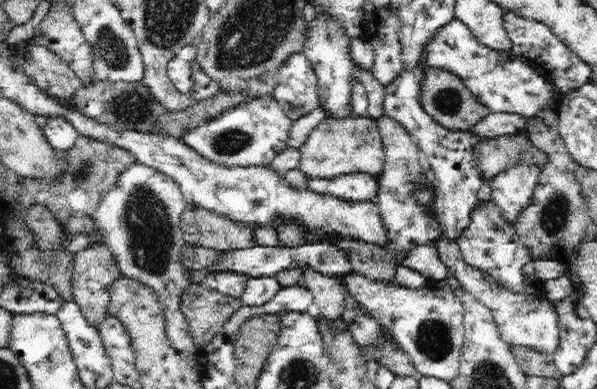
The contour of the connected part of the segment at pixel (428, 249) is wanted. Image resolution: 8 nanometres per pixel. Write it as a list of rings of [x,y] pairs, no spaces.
[[[434,240],[423,243],[421,246],[416,246],[407,254],[405,260],[396,264],[405,265],[413,270],[419,271],[423,276],[426,276],[437,281],[447,278],[447,265],[443,263],[439,257],[439,248],[435,245]]]

